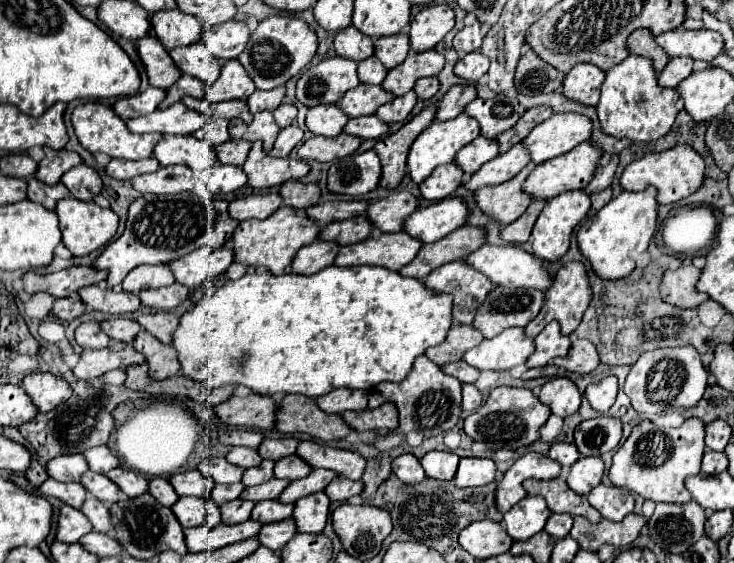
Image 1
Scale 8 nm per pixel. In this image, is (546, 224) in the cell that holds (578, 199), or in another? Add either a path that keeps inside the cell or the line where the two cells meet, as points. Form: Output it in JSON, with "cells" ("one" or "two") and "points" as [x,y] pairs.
{"cells":"one","points":[[564,212]]}

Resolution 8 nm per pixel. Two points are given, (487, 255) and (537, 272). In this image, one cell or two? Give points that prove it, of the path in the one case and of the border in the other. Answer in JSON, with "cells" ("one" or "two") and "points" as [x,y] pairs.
{"cells":"one","points":[[512,261]]}

